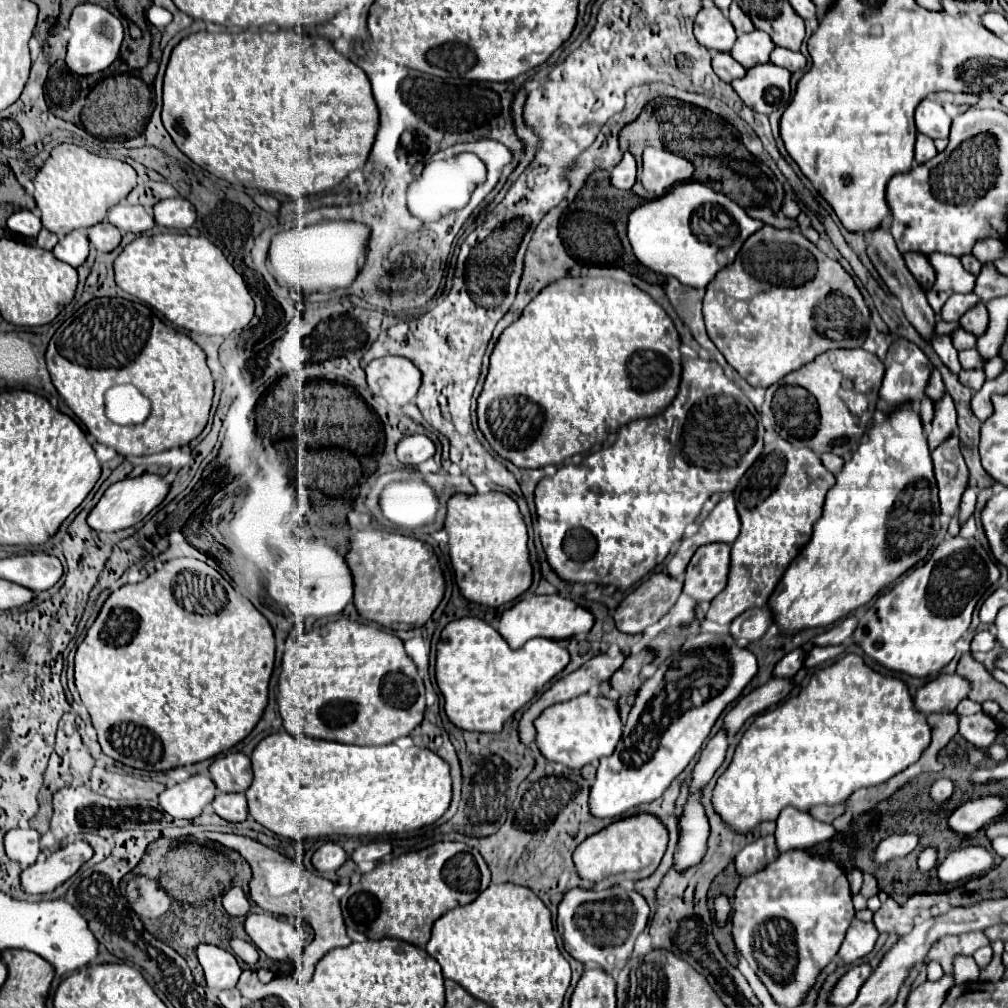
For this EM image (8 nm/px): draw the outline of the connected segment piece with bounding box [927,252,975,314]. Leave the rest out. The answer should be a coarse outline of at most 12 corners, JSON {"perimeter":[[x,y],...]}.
{"perimeter":[[929,254],[937,272],[927,300],[935,314],[955,292],[973,292],[975,276],[957,256]]}

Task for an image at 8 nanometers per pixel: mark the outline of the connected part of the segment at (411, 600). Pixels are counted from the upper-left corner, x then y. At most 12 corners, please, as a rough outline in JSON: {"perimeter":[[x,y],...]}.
{"perimeter":[[351,536],[355,606],[383,628],[425,626],[445,594],[433,548]]}

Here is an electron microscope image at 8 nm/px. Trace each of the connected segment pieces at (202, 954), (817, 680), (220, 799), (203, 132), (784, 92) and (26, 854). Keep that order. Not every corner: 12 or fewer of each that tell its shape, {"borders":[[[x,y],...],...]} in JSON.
{"borders":[[[199,944],[209,988],[235,988],[241,968],[231,952]],[[847,654],[755,716],[713,790],[747,832],[845,802],[931,742]],[[217,788],[213,810],[229,822],[249,818],[245,792]],[[297,30],[183,38],[177,148],[295,200],[365,166],[367,74]],[[753,66],[731,86],[745,106],[771,114],[791,102],[789,72]],[[15,828],[5,836],[7,856],[23,868],[41,848],[39,832]]]}

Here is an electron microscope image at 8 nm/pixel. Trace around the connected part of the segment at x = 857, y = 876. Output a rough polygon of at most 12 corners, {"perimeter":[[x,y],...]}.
{"perimeter":[[849,870],[847,880],[851,894],[859,894],[863,886],[863,874],[859,870]]}

